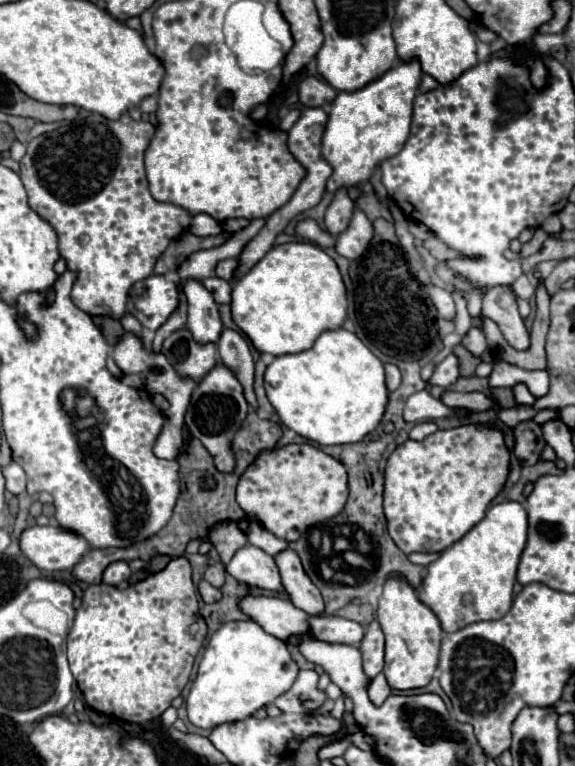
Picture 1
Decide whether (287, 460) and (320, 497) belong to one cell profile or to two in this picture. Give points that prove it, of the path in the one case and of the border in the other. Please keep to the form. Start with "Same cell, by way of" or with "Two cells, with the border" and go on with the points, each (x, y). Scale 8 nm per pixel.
Same cell, by way of (294, 488)

